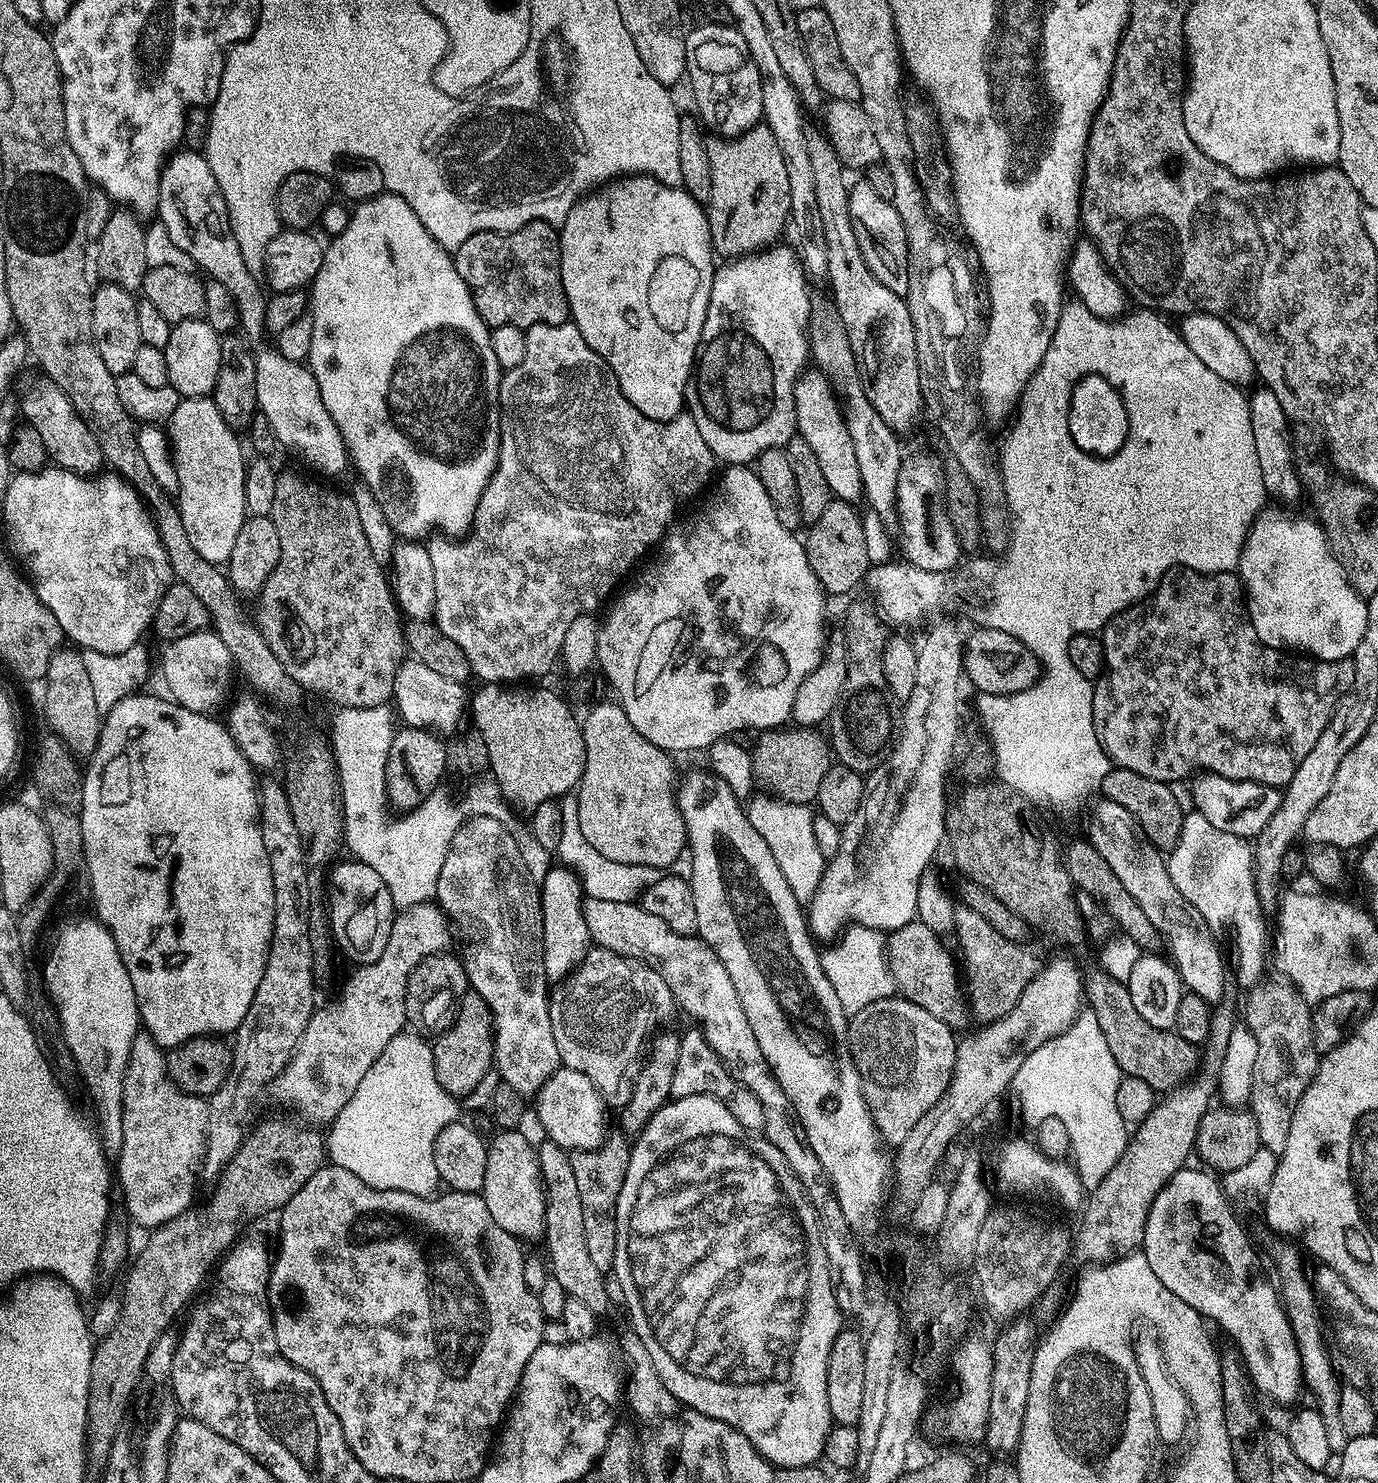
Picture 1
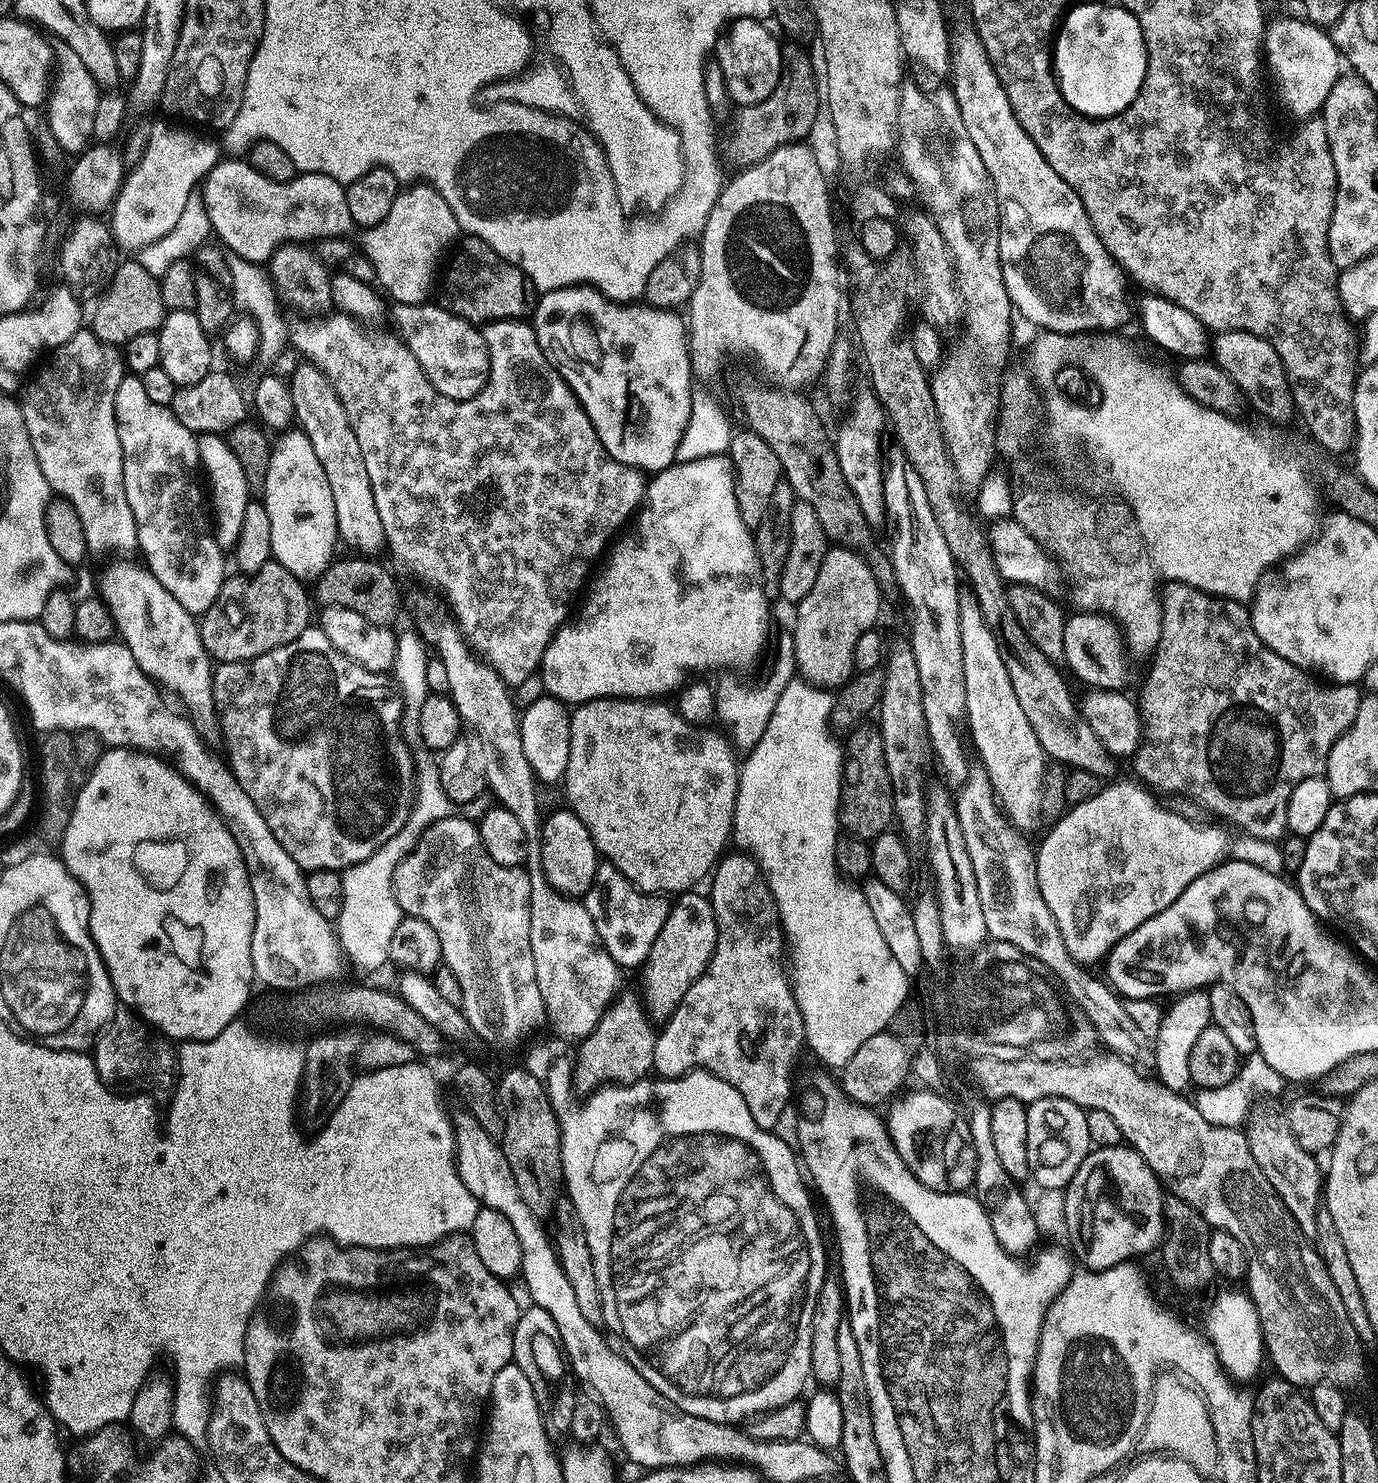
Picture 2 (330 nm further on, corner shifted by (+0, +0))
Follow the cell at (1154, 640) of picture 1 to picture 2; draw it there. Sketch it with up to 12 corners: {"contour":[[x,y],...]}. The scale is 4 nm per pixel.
{"contour":[[1177,582],[1139,779],[1279,841],[1358,714]]}

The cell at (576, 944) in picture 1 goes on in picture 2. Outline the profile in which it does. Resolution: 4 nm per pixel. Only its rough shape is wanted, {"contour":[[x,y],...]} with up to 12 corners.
{"contour":[[570,810],[543,817],[540,871],[582,898],[596,877],[590,830]]}

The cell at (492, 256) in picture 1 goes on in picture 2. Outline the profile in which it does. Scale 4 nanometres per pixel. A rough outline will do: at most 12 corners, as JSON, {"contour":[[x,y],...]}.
{"contour":[[465,235],[442,276],[449,312],[477,326],[533,315],[521,268]]}

